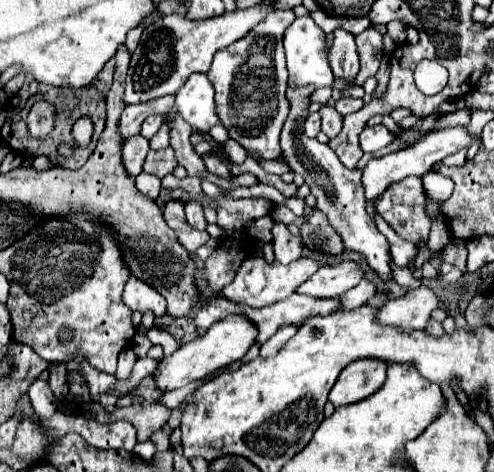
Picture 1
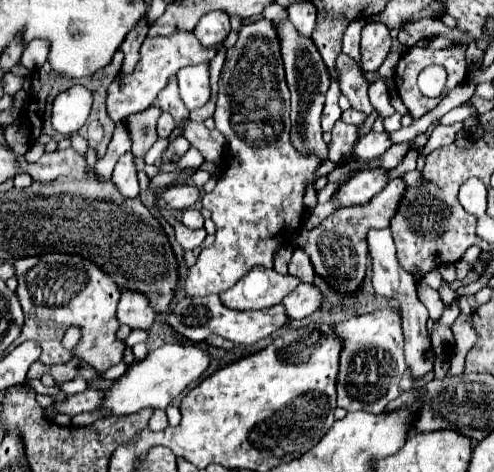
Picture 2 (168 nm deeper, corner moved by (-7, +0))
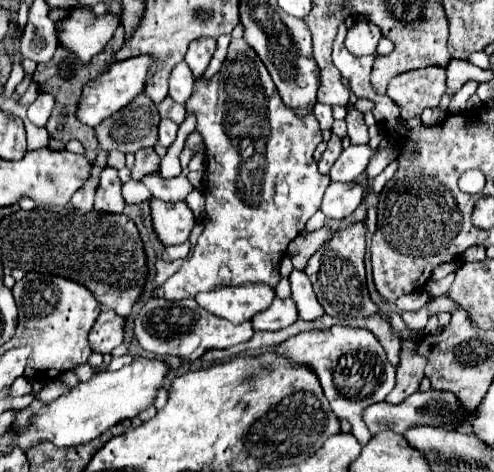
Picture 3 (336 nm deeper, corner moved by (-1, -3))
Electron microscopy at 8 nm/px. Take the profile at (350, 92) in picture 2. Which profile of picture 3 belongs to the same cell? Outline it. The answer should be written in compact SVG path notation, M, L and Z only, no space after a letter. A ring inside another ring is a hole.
M347 104L347 128L349 128L349 138L353 144L367 144L367 124L363 120L363 112L359 112L353 104Z

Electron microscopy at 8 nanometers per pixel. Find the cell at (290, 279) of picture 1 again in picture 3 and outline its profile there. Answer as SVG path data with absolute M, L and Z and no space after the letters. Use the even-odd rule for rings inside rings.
M241 284L227 286L213 292L201 292L195 296L197 304L215 316L227 318L233 324L241 324L243 320L253 318L255 314L269 308L275 298L275 290L267 284Z

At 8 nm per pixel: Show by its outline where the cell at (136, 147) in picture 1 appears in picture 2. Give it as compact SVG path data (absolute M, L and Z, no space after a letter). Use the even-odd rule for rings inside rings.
M125 153L115 169L113 169L113 175L111 175L111 181L113 185L119 189L119 193L123 193L123 197L127 199L133 199L139 195L139 183L137 183L137 169L133 165L133 155L131 153Z

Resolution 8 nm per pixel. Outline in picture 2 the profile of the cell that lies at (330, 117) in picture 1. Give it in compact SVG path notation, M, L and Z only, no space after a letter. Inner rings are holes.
M339 119L333 127L333 139L329 143L329 161L341 163L347 155L353 153L355 141L357 141L357 127L347 125Z

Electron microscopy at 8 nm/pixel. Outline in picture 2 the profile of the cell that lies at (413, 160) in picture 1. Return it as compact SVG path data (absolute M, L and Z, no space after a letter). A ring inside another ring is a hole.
M375 169L375 171L361 171L353 175L345 185L339 187L333 203L335 209L341 207L353 207L353 205L365 205L379 193L387 183L387 169Z

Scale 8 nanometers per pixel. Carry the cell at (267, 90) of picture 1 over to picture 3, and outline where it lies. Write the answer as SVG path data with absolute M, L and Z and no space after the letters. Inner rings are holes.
M243 38L231 40L221 70L207 82L197 80L197 88L185 106L187 112L197 116L197 130L207 146L204 230L191 256L155 290L155 296L183 300L193 298L197 292L245 282L263 282L275 288L279 282L279 262L287 252L287 244L301 234L305 222L319 210L321 198L331 182L329 176L319 172L313 160L313 152L321 142L321 128L313 114L299 120L285 108L265 64Z

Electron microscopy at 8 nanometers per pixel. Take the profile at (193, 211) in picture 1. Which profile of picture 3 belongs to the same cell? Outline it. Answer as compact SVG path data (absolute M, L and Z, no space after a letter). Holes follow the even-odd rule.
M153 198L151 216L157 236L165 246L185 242L195 226L195 216L185 202L161 202Z

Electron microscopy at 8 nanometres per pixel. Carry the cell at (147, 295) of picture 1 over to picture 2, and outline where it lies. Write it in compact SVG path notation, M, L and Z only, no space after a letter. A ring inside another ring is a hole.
M135 291L121 293L119 305L117 305L117 319L121 325L129 325L131 329L149 329L155 315L157 313L151 309L145 295Z

